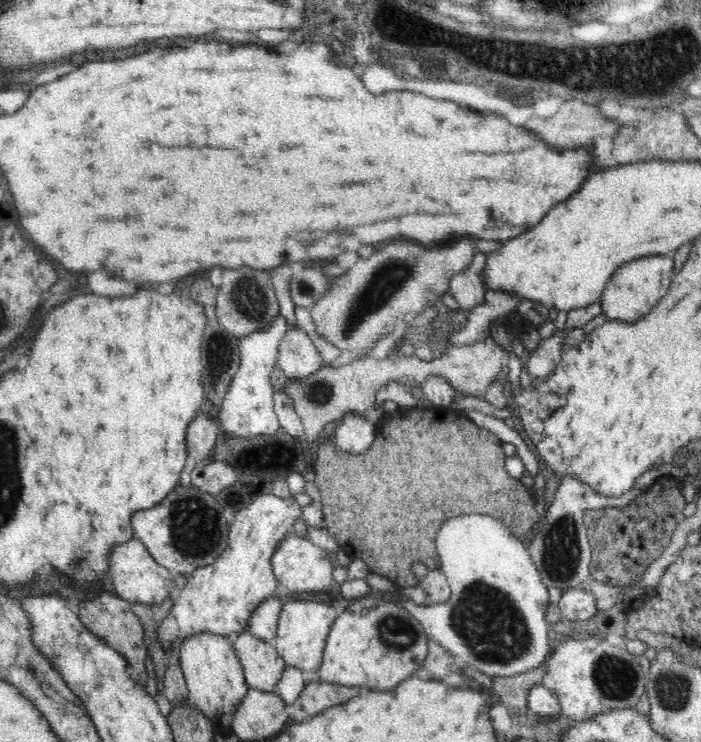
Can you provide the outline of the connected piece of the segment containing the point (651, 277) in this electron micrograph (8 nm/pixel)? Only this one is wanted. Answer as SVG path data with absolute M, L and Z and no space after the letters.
M672 254L650 255L623 264L612 274L600 296L602 313L606 315L607 320L632 322L644 318L656 306L656 302L668 292L672 274L674 274Z

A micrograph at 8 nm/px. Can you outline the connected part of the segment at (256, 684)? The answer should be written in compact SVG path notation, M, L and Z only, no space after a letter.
M248 632L232 643L243 666L249 687L271 692L278 684L286 667L273 642L258 639Z

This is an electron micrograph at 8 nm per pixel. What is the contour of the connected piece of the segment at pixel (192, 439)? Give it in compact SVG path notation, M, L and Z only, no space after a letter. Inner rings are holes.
M199 414L195 417L187 428L187 434L185 442L187 443L187 454L190 454L194 460L202 460L210 456L208 453L208 446L210 446L211 452L214 447L214 438L216 434L221 434L218 424L212 419ZM202 442L202 444L200 444ZM210 442L210 444L208 444ZM200 446L204 446L200 450Z

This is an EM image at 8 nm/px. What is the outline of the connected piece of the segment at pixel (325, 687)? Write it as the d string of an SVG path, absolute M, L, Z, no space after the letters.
M318 680L307 683L304 690L300 692L300 704L307 714L318 714L330 708L332 704L342 704L356 696L356 688L346 688L336 683L328 683Z

